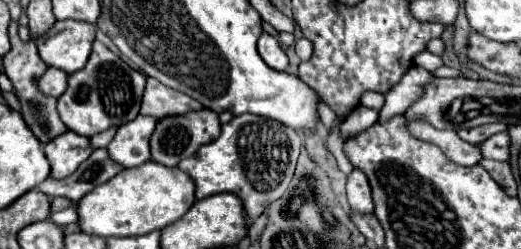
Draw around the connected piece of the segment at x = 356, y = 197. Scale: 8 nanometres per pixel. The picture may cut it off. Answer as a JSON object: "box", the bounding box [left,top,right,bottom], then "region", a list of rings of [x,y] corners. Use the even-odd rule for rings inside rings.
{"box":[347,168,373,212],"region":[[[353,168],[347,180],[347,198],[353,210],[357,212],[373,212],[373,200],[371,200],[371,186],[367,176],[359,170]]]}

